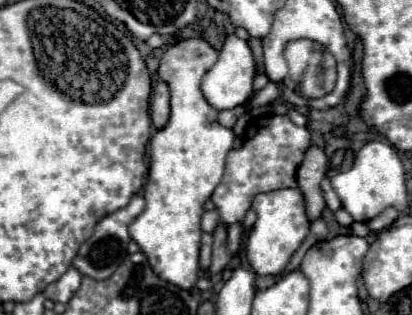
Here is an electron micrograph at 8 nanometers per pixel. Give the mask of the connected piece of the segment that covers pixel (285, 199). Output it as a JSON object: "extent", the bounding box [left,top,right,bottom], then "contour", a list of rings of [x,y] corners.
{"extent":[246,188,310,276],"contour":[[[292,188],[272,190],[272,192],[258,194],[252,200],[252,210],[256,212],[258,218],[246,246],[248,264],[260,276],[278,274],[288,264],[292,254],[298,250],[302,240],[308,236],[310,220],[306,218],[306,212],[304,212],[304,198],[300,190],[292,190]]]}

